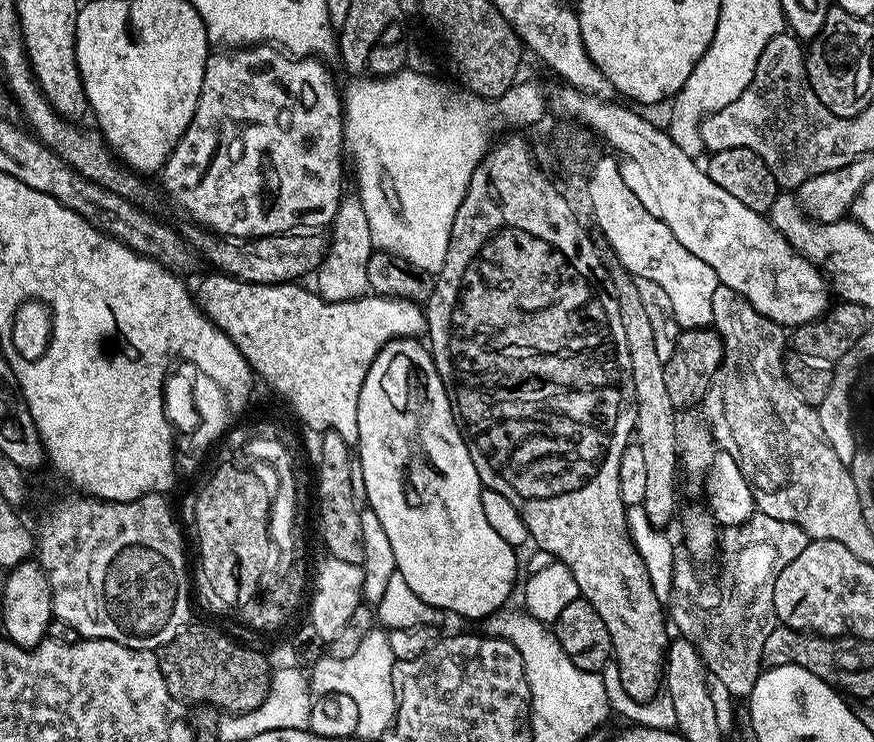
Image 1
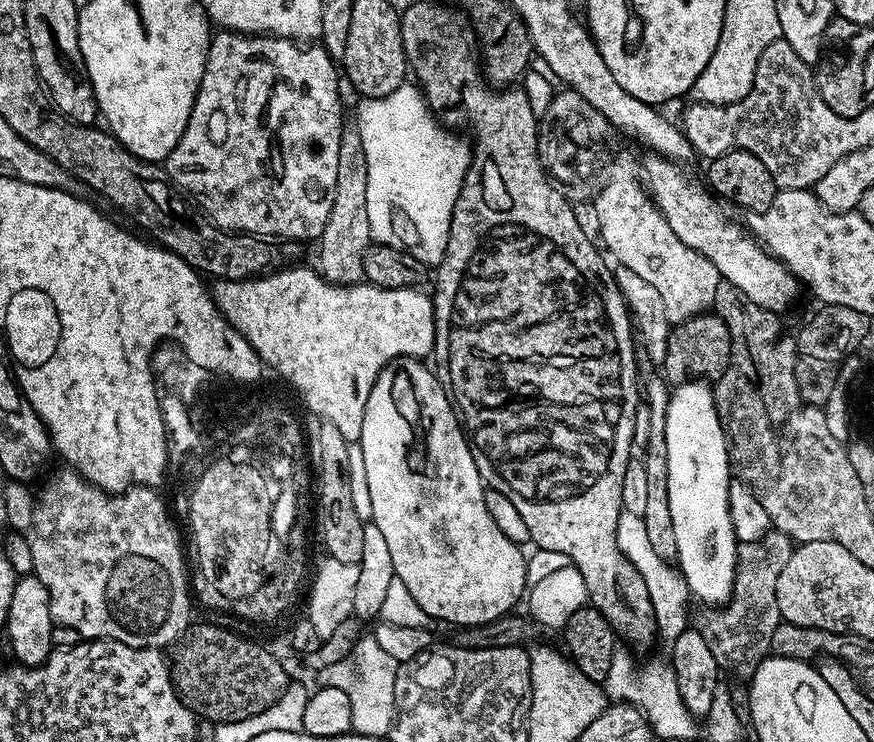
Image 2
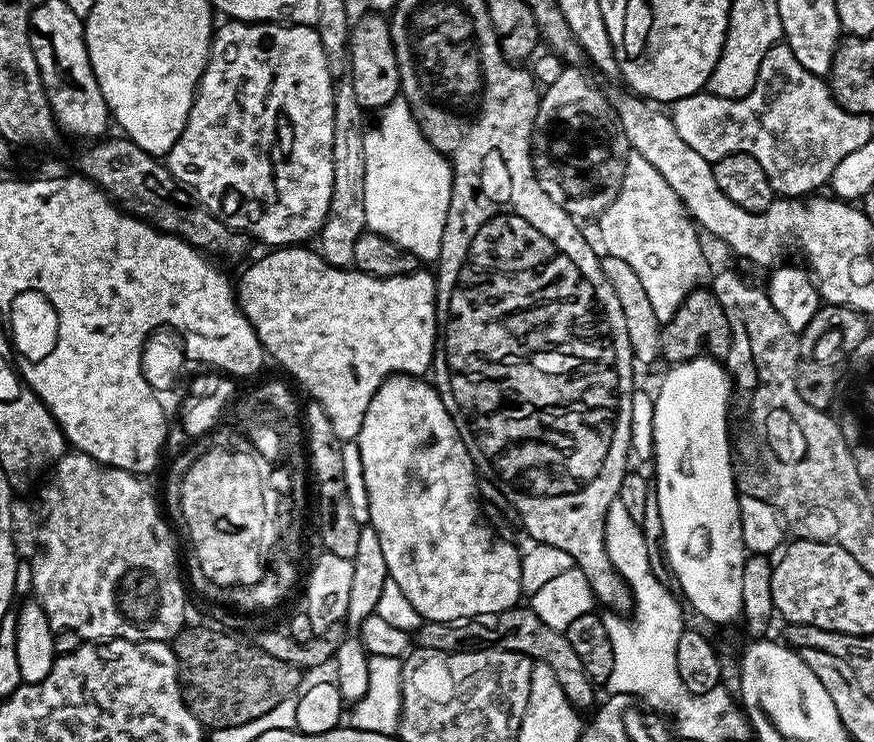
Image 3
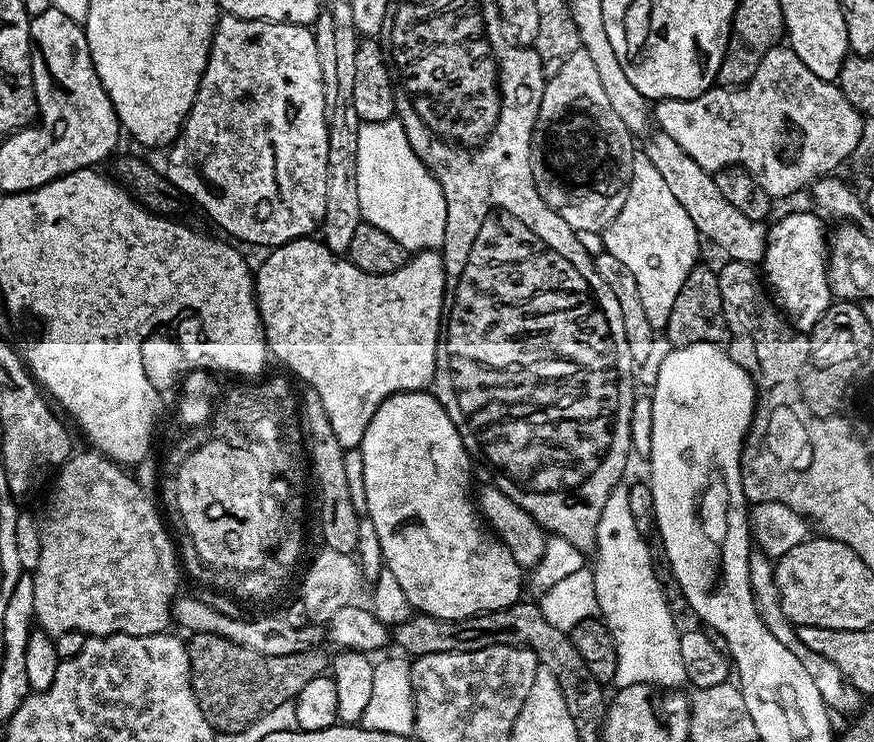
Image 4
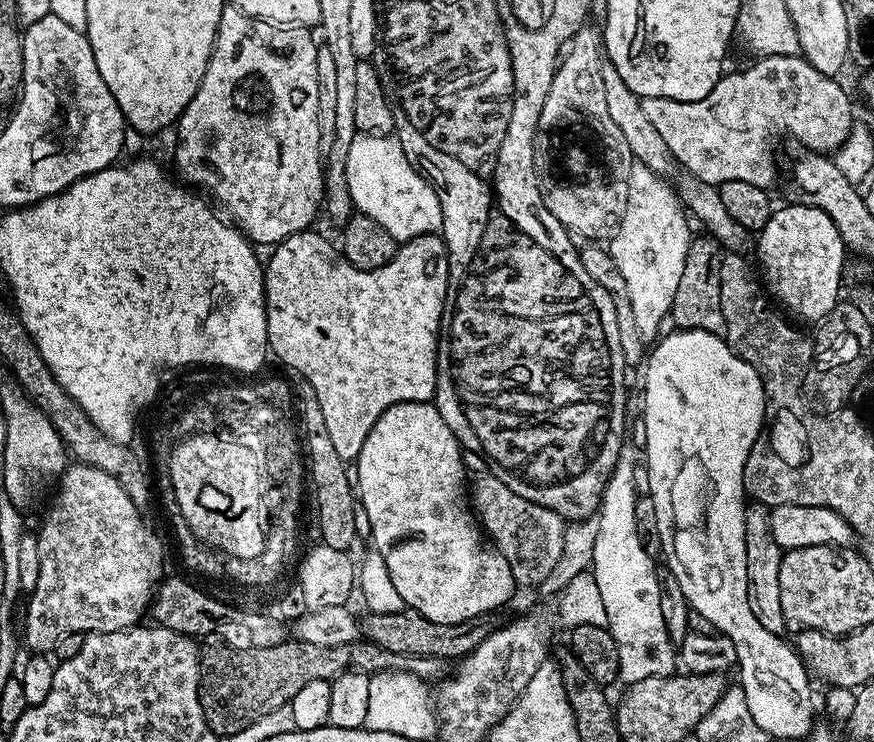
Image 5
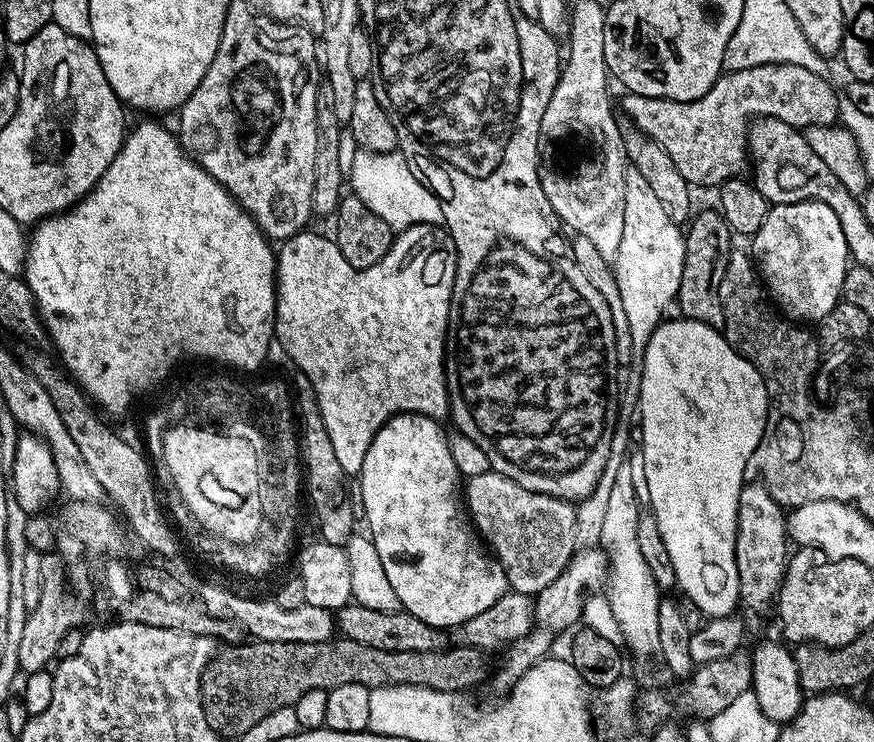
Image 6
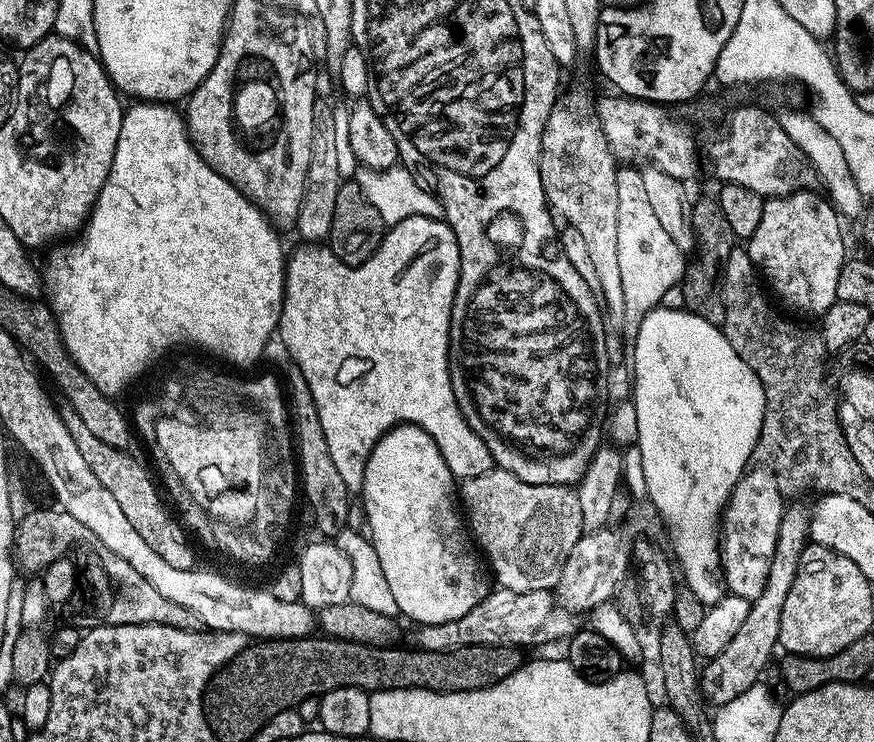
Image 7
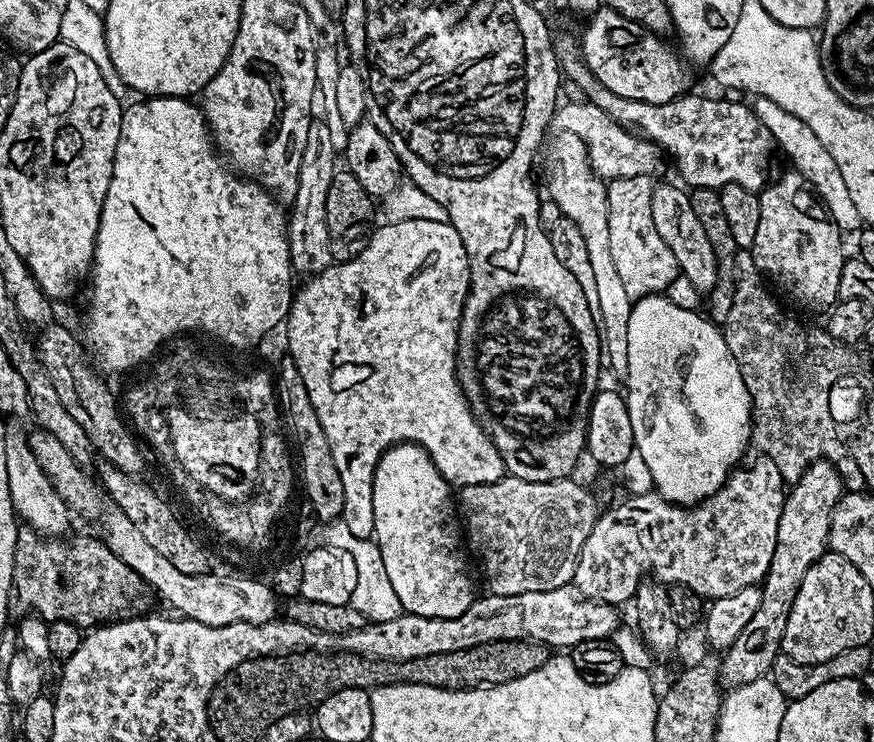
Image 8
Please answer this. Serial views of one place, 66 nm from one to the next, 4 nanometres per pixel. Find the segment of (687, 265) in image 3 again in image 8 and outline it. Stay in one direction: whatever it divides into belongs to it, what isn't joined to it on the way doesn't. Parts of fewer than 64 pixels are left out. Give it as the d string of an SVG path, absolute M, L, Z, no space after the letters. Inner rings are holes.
M647 176L622 178L608 184L610 254L626 294L633 298L663 293L680 271L674 250L670 250L670 246L662 242L662 234L654 230L654 214L650 214L653 187L653 181Z

